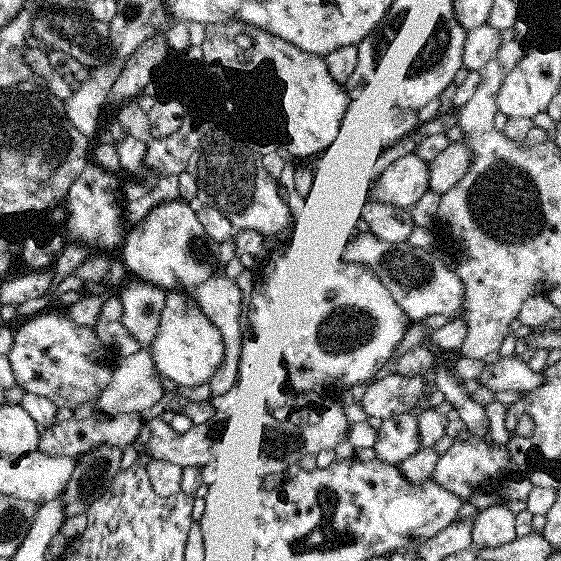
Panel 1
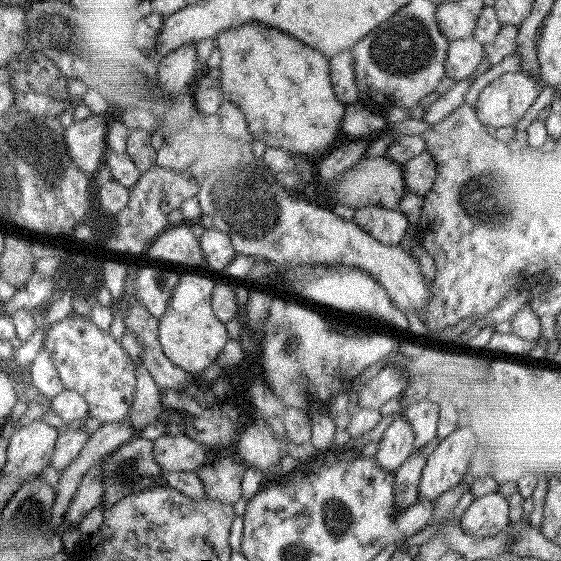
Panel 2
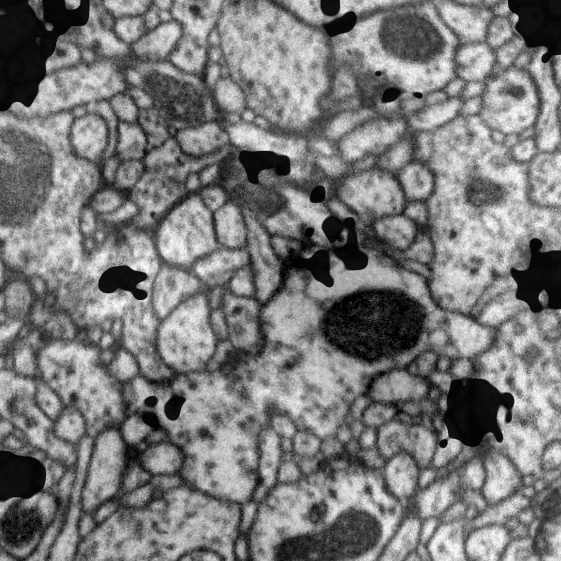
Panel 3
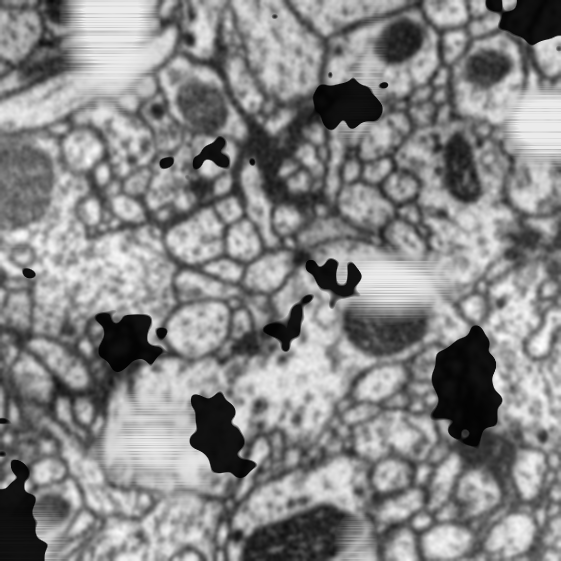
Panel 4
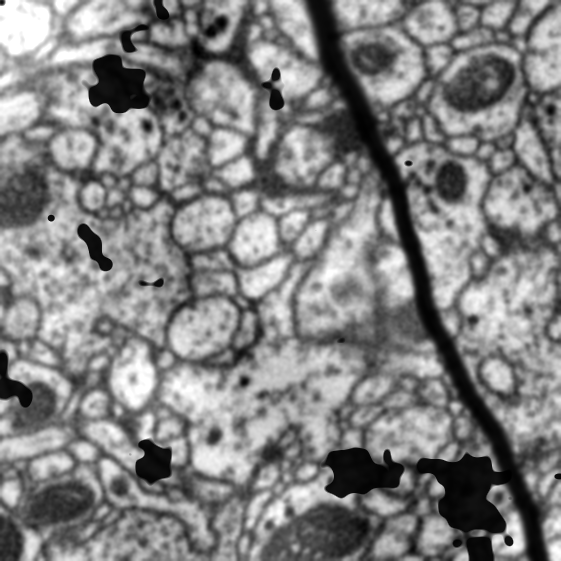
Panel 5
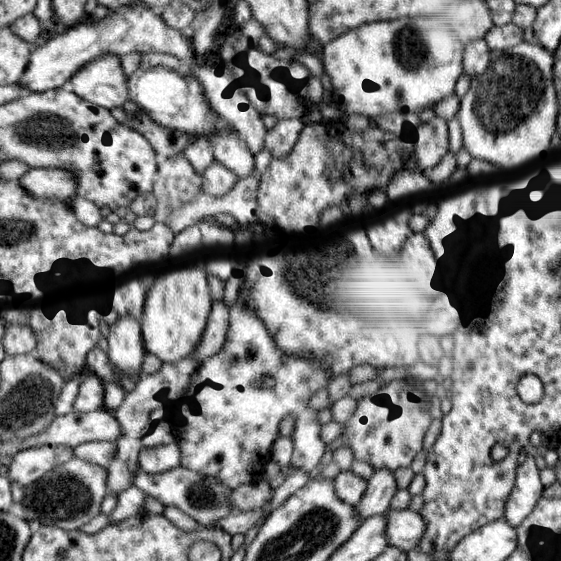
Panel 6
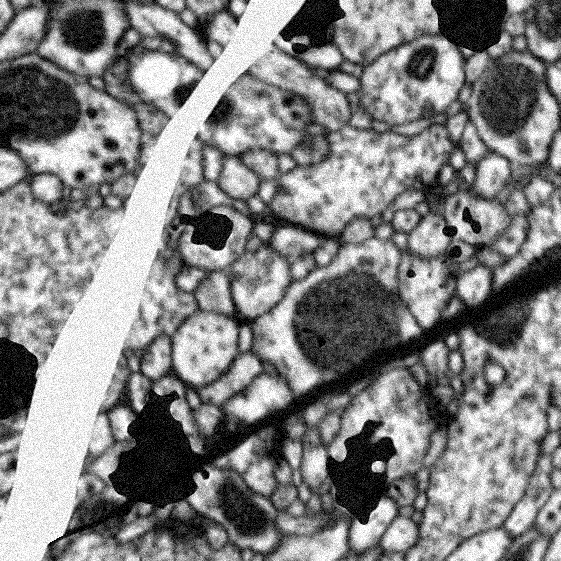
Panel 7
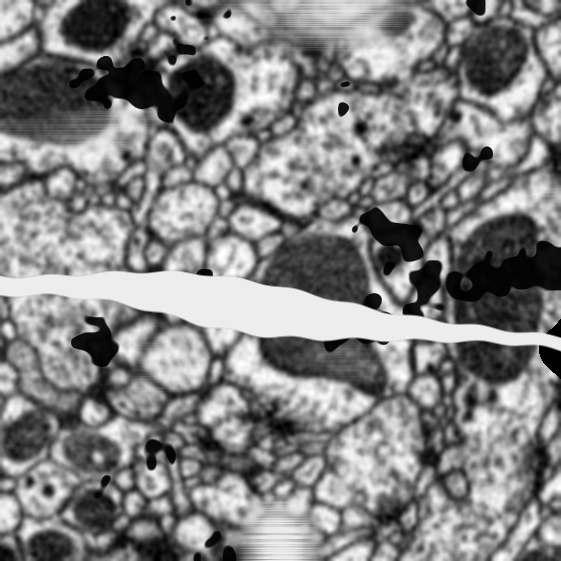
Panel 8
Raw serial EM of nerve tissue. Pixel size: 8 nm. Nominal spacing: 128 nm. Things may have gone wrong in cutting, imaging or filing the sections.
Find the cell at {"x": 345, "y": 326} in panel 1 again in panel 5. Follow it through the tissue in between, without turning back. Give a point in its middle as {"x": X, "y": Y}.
{"x": 236, "y": 414}

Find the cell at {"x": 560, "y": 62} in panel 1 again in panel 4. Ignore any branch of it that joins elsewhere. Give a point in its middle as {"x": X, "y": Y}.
{"x": 487, "y": 83}

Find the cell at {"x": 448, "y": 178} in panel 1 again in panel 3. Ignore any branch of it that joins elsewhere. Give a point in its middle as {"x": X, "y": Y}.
{"x": 416, "y": 181}

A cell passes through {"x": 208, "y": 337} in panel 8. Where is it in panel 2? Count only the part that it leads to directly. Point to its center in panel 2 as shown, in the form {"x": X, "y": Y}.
{"x": 218, "y": 248}

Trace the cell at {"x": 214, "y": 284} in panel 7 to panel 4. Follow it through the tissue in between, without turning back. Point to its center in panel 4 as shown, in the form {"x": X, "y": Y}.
{"x": 192, "y": 285}

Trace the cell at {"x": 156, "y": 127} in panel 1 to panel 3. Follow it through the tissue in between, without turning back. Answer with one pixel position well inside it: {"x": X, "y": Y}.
{"x": 197, "y": 141}

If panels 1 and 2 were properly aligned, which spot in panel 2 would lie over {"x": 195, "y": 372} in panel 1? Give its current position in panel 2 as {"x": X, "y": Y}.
{"x": 203, "y": 371}

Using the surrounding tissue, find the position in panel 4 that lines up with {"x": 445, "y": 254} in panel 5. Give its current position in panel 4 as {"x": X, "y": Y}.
{"x": 464, "y": 245}

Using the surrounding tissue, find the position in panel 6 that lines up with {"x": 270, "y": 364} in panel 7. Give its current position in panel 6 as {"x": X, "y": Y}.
{"x": 241, "y": 323}

